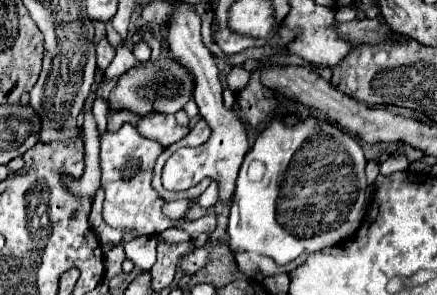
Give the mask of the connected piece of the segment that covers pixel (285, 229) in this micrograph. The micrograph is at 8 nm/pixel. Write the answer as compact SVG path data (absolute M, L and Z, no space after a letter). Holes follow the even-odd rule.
M273 119L257 137L253 149L245 155L229 211L227 235L239 273L249 279L255 279L257 275L269 277L289 273L303 264L309 253L337 245L343 239L351 237L359 229L363 219L365 189L367 181L363 149L351 135L343 133L335 125L317 125L315 119L301 121L295 127L287 127L281 123L281 119ZM251 161L259 161L265 166L263 179L249 179Z

